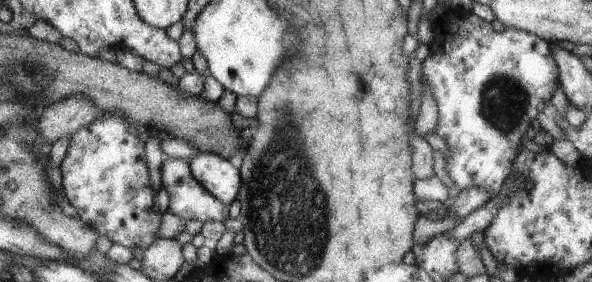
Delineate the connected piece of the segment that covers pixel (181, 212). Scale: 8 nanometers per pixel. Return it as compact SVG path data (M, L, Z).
M165 159L161 171L161 184L165 186L170 202L168 211L180 218L200 222L230 218L229 206L212 196L193 176L189 161Z

